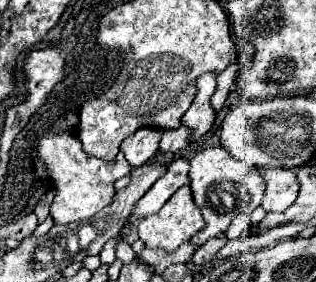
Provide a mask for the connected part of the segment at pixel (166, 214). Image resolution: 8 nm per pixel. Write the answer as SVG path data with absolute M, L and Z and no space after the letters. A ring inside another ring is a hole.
M183 186L165 202L159 212L139 222L139 238L147 248L173 252L201 228L205 228L201 210L195 206L189 186Z

